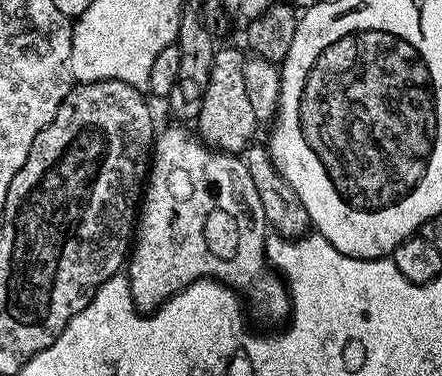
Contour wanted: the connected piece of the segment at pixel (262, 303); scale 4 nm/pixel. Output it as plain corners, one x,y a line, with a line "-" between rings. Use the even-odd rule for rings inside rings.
172,124
160,130
153,142
135,240
127,258
135,307
139,311
158,309
191,283
212,279
240,294
263,320
284,322
291,313
291,293
266,258
263,203
259,203
244,160
209,148
192,128

